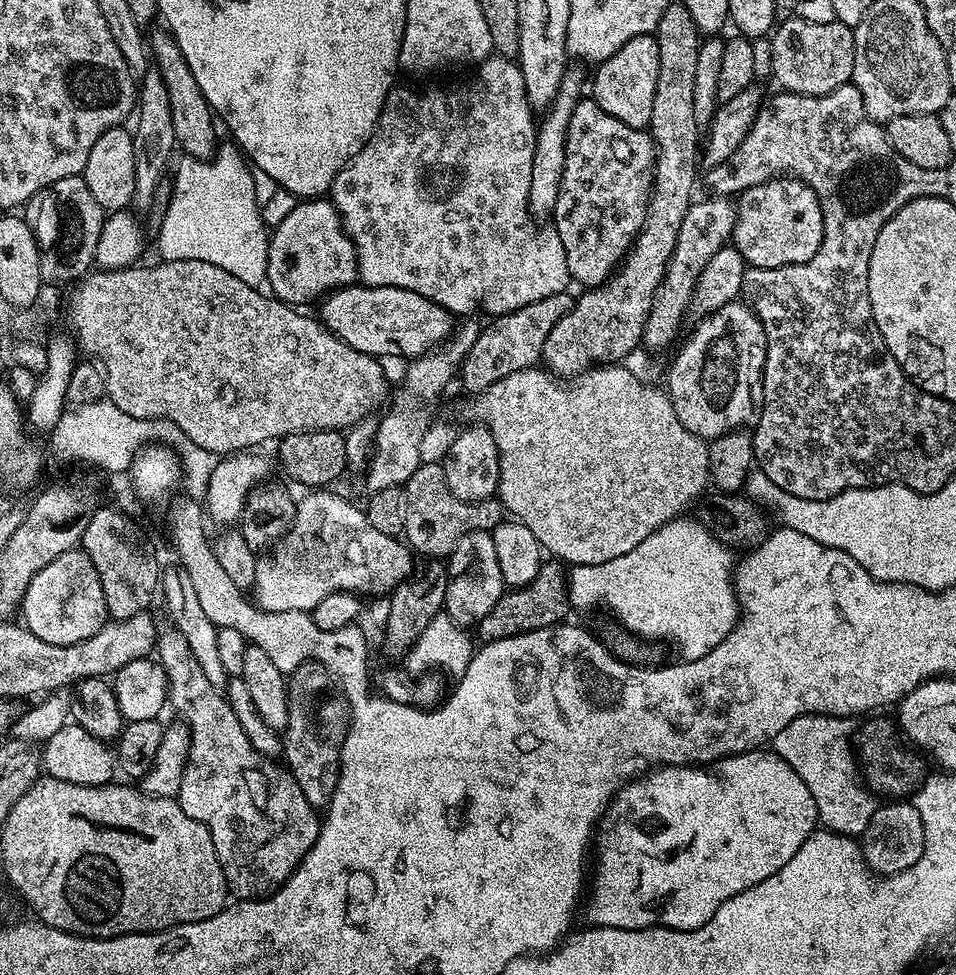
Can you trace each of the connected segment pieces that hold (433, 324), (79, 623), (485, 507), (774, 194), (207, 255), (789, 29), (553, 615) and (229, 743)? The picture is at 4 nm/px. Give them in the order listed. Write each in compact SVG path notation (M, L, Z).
M345 286L335 289L323 297L319 319L325 328L331 330L335 336L342 338L354 350L367 356L385 358L384 356L408 356L415 358L432 351L438 344L443 344L454 331L453 313L442 305L434 303L422 294L414 294L414 290L402 290L394 286Z
M83 550L58 554L58 558L54 558L52 562L42 566L38 574L34 574L22 601L23 612L24 627L30 629L38 638L42 638L42 642L50 642L54 646L70 646L82 642L98 634L98 630L102 630L102 626L110 619L106 610L106 594L102 590L98 570L94 568L94 562Z
M421 462L402 487L406 494L406 522L402 536L413 553L428 556L424 558L447 558L458 540L470 531L491 533L506 518L506 509L499 499L466 502L454 498L450 486L446 486L444 466L440 462Z
M791 174L748 188L734 204L731 243L744 256L745 265L753 268L811 265L826 243L820 199L809 184Z
M235 147L223 148L211 158L185 155L177 166L176 181L170 184L164 221L160 224L161 257L210 262L222 266L234 278L242 278L242 282L260 286L266 280L270 232L267 227L264 229L260 217L256 180L249 161Z
M789 18L777 23L771 33L772 40L772 76L780 83L785 92L799 96L829 96L838 86L849 83L854 70L854 31L841 20L834 22L806 22Z
M548 560L541 563L538 574L528 586L511 589L502 594L487 616L477 623L477 641L488 643L535 629L553 627L567 619L567 612L570 612L570 605L565 571L557 561Z
M170 622L161 623L156 629L154 656L168 675L171 707L176 707L184 715L183 723L190 733L188 761L182 774L178 797L182 810L186 810L190 818L202 822L210 830L210 838L214 838L214 850L224 871L229 893L236 898L263 897L269 890L283 884L288 875L295 872L303 862L305 854L318 838L321 817L302 794L292 773L283 767L280 769L276 762L261 756L250 746L250 738L246 738L246 730L242 730L242 722L238 722L231 703L225 696L223 698L221 689L216 688L210 678L206 678L202 666L198 666L192 656L186 638L182 638L182 630Z

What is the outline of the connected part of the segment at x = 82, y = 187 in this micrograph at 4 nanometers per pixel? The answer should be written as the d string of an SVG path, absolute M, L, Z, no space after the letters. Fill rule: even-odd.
M83 175L54 182L40 202L40 213L34 219L36 244L40 248L40 279L45 285L71 285L89 275L93 267L106 213L94 202L94 194L90 194Z

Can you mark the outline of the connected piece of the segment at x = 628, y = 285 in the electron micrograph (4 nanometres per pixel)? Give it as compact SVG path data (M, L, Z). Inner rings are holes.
M670 2L660 15L654 35L658 42L658 86L654 90L654 110L650 110L648 128L656 150L656 163L652 191L648 197L648 216L618 271L598 287L581 291L581 296L575 297L570 311L558 318L554 330L550 330L550 334L544 339L543 363L553 373L563 374L568 378L578 372L585 372L588 368L623 361L623 356L628 356L636 347L641 347L652 296L660 289L664 271L678 242L678 230L682 230L682 218L688 207L694 203L692 183L698 180L696 164L698 168L698 151L702 142L702 130L696 123L694 114L694 77L698 71L698 50L702 43L702 34L696 29L694 18L690 18L690 10L686 10L682 2Z

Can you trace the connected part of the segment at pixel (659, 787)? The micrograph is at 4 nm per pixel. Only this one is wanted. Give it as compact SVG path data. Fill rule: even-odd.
M753 750L740 752L736 756L726 756L716 761L714 770L708 766L660 766L655 770L627 783L616 794L610 805L606 820L612 825L600 836L600 853L596 860L600 865L596 868L596 881L591 881L590 896L592 901L588 904L588 916L593 925L602 928L673 928L675 932L692 932L701 928L718 910L722 902L742 894L748 888L758 886L770 874L782 870L794 854L798 854L798 846L810 838L810 834L817 831L818 817L814 806L814 794L806 790L806 782L790 770L790 766L774 750Z

